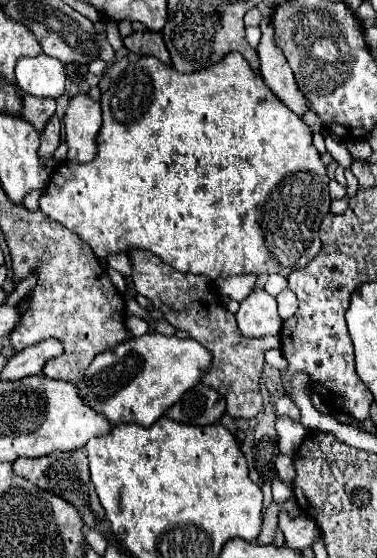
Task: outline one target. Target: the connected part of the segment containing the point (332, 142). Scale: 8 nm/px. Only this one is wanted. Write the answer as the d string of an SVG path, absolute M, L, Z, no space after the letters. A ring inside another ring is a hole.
M326 132L324 139L326 149L328 149L328 153L332 155L332 159L338 161L344 169L350 169L350 163L352 163L352 161L350 161L350 153L348 153L346 141L334 137L334 134L330 132Z

